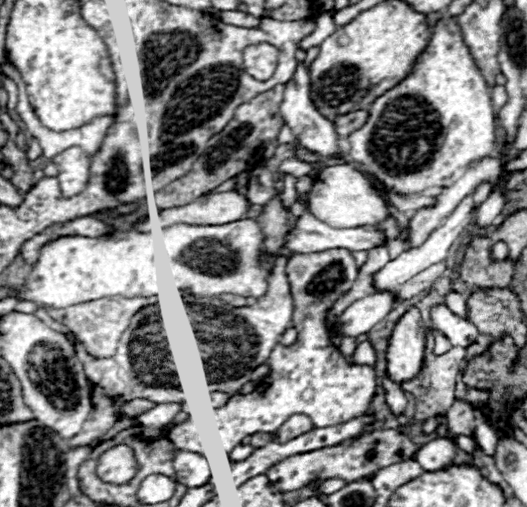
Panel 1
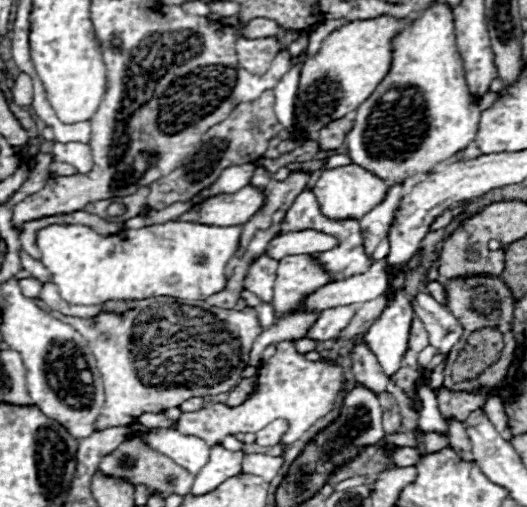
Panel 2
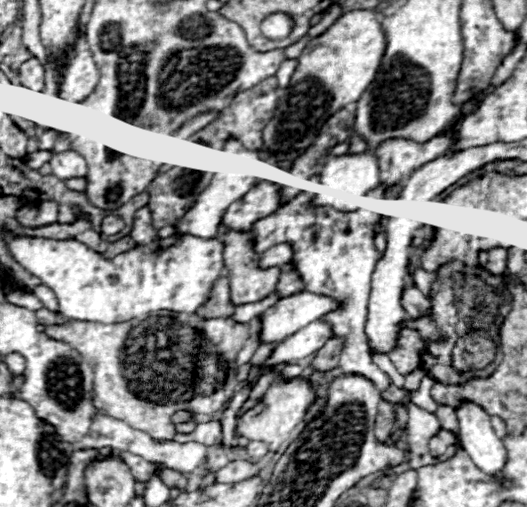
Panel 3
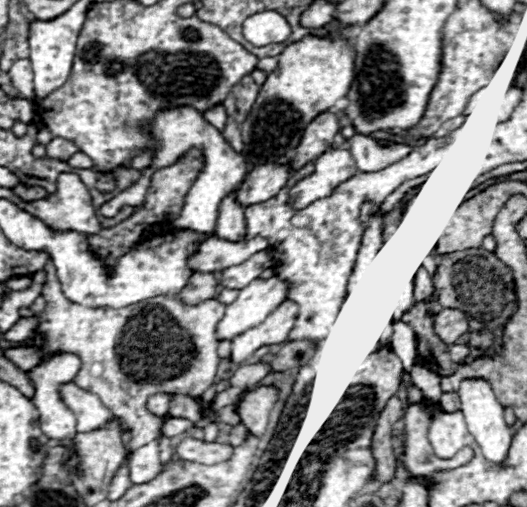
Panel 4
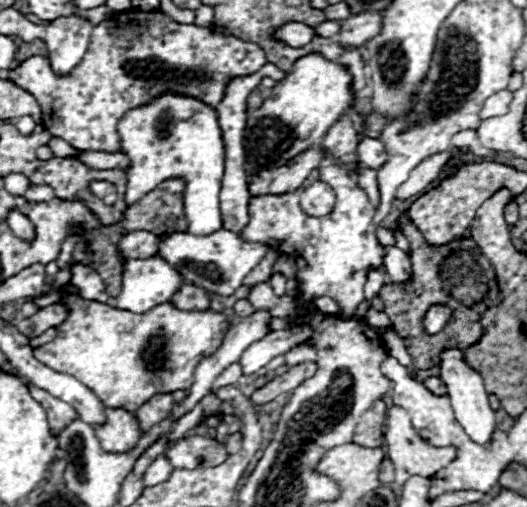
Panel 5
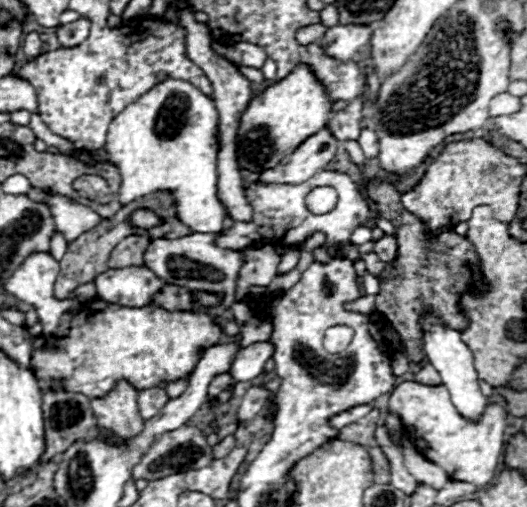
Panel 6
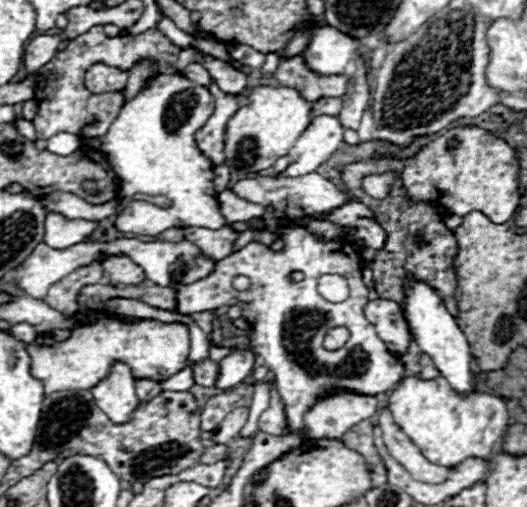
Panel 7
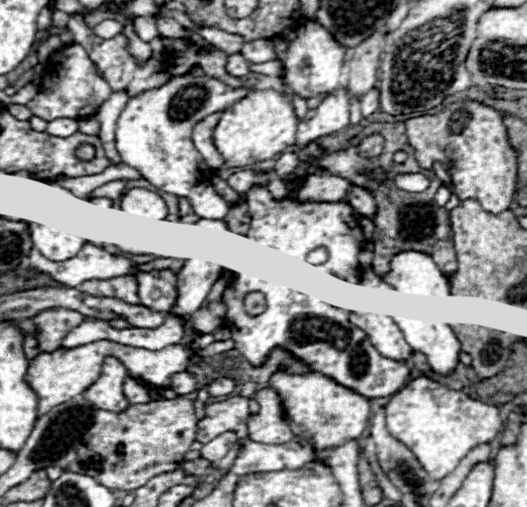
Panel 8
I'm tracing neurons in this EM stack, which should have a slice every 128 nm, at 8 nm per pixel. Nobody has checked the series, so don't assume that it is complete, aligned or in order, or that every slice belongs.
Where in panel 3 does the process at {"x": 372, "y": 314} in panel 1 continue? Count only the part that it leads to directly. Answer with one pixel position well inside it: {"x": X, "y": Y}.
{"x": 315, "y": 336}

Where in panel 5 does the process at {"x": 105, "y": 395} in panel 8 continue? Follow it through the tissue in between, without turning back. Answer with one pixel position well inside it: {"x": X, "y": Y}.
{"x": 121, "y": 434}

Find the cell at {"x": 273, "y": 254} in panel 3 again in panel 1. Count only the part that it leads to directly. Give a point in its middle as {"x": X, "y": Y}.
{"x": 312, "y": 236}

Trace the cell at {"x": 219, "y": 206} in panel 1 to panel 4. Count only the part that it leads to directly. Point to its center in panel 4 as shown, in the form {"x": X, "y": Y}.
{"x": 262, "y": 185}

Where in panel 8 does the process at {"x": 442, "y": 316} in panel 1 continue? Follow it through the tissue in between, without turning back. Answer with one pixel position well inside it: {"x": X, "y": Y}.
{"x": 361, "y": 201}

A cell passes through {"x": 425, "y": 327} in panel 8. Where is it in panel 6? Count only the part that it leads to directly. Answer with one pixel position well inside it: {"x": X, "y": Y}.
{"x": 446, "y": 352}

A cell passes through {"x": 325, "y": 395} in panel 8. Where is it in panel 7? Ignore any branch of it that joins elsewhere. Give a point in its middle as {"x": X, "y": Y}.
{"x": 329, "y": 419}

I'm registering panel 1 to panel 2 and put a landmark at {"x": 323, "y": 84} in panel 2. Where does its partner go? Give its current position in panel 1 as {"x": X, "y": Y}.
{"x": 329, "y": 82}

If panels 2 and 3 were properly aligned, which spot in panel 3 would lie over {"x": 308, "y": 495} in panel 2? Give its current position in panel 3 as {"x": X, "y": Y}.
{"x": 306, "y": 504}

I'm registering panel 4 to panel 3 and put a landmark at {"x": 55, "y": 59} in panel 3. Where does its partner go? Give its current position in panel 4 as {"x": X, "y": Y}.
{"x": 43, "y": 66}

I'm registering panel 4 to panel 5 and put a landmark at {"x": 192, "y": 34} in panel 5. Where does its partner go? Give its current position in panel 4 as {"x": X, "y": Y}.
{"x": 180, "y": 29}

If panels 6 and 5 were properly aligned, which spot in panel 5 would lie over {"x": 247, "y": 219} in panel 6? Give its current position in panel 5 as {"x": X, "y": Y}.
{"x": 247, "y": 219}

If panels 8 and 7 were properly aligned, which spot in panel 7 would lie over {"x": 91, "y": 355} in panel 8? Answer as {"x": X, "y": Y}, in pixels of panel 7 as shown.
{"x": 94, "y": 343}

